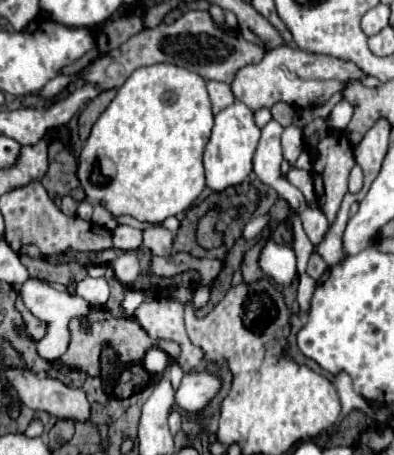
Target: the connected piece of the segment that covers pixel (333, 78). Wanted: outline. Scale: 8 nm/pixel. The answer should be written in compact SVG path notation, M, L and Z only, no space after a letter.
M290 45L276 47L264 55L256 65L246 65L236 71L230 87L234 97L248 105L252 111L272 107L278 101L292 105L294 109L306 109L312 101L326 103L334 93L344 89L348 79L362 79L364 73L354 63L344 63L328 55L314 55Z

